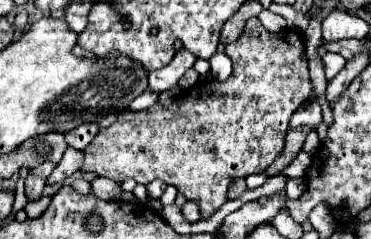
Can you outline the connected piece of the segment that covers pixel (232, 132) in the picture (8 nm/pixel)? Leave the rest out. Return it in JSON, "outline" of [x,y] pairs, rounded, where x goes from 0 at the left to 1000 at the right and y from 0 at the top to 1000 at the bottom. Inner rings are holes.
{"outline":[[[677,75],[660,100],[650,159],[612,184],[606,226],[628,259],[628,310],[612,343],[536,343],[531,360],[488,385],[456,452],[407,444],[402,460],[380,469],[337,460],[294,536],[267,544],[256,586],[224,628],[229,669],[218,720],[251,720],[321,770],[342,745],[358,745],[375,770],[402,770],[429,745],[445,770],[466,770],[504,837],[536,854],[542,921],[569,912],[612,837],[612,778],[628,753],[714,720],[720,695],[763,636],[779,494],[838,402],[817,151],[801,126],[768,117],[752,134],[725,134],[709,117],[698,75]]]}

